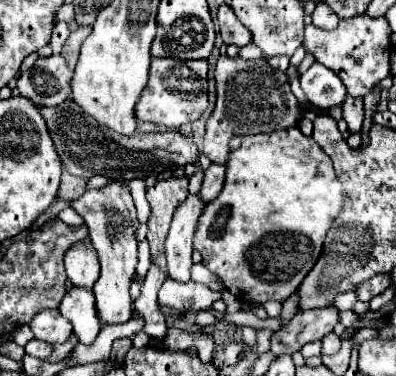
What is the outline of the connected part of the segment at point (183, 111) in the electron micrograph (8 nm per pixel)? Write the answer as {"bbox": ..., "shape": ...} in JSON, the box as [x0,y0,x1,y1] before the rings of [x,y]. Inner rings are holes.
{"bbox":[135,58,207,128],"shape":[[[153,58],[149,82],[135,104],[135,116],[143,122],[179,128],[181,124],[197,120],[207,108],[207,60],[177,60]]]}

